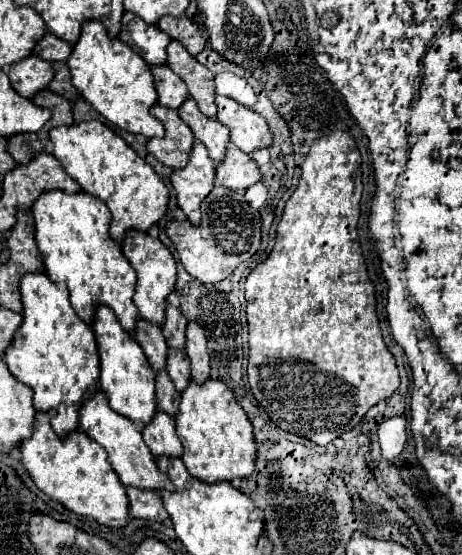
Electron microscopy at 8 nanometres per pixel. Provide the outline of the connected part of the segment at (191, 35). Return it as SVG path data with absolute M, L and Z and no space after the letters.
M163 16L157 22L157 28L167 32L173 40L179 40L191 56L197 56L205 48L205 38L201 38L201 32L197 24L193 24L185 16Z

